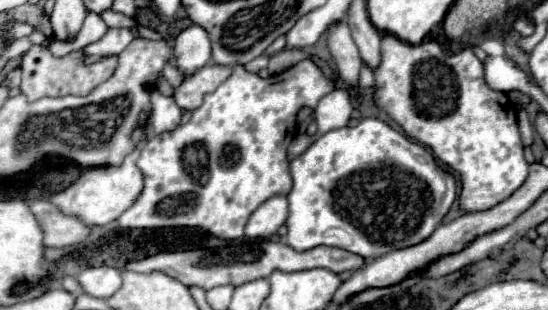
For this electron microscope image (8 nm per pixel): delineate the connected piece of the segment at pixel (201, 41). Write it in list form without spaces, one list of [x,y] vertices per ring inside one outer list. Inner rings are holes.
[[[200,25],[186,27],[176,39],[174,39],[174,55],[176,55],[176,67],[190,75],[204,67],[210,61],[210,37]]]

